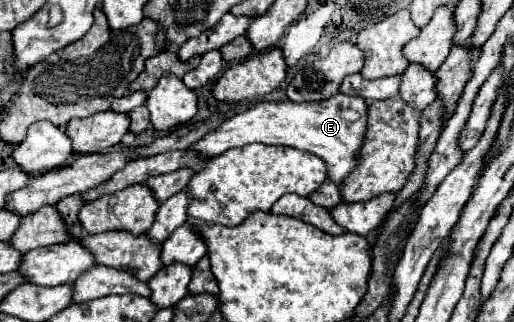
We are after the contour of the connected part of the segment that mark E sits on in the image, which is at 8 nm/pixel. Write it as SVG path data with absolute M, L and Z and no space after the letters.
M335 94L333 98L321 102L305 102L295 104L291 100L285 102L257 102L255 106L227 118L217 126L217 130L207 132L199 142L189 146L187 150L195 150L199 156L213 158L231 148L243 148L247 144L267 144L267 146L289 146L315 154L327 164L329 180L343 182L343 178L353 170L355 156L363 146L367 122L367 104L363 98Z

